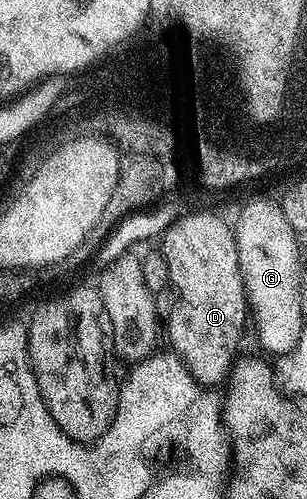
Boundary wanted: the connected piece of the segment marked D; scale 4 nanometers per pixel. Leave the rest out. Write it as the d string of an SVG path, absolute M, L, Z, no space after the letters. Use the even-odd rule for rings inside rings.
M192 211L169 225L161 236L161 242L163 242L161 251L165 258L165 266L169 266L170 287L175 289L173 314L165 318L167 336L172 344L170 347L201 384L222 385L230 373L231 365L237 359L235 350L243 334L243 323L246 320L248 323L249 320L247 290L243 286L234 227L211 212Z

